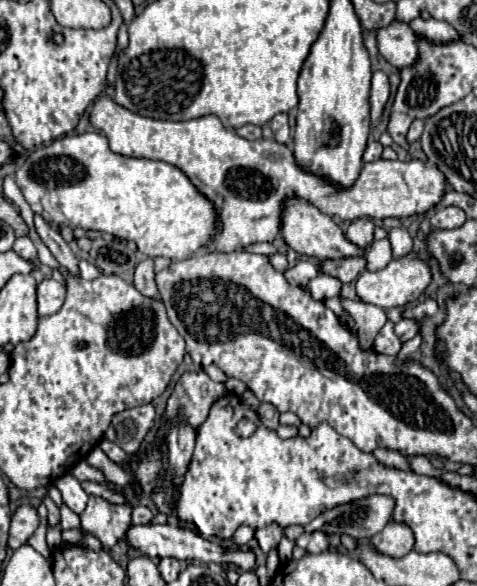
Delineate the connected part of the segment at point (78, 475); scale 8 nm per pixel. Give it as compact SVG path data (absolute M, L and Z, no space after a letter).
M78 462L78 464L72 468L72 476L74 476L76 480L80 480L80 482L84 482L84 480L92 480L92 482L100 482L100 484L106 482L104 474L102 474L100 470L92 468L92 466L86 464L86 462Z

